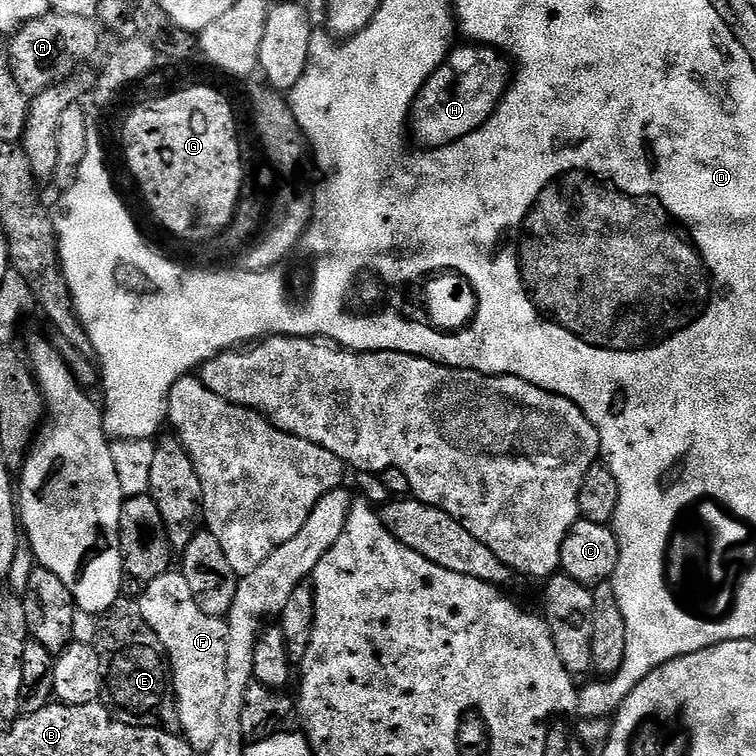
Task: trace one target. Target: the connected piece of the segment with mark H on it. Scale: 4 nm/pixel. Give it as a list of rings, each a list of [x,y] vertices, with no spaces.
[[[475,42],[465,45],[465,48],[456,46],[449,51],[443,64],[434,70],[412,104],[410,136],[421,149],[450,146],[481,128],[492,117],[508,90],[514,75],[509,57],[491,46]]]

